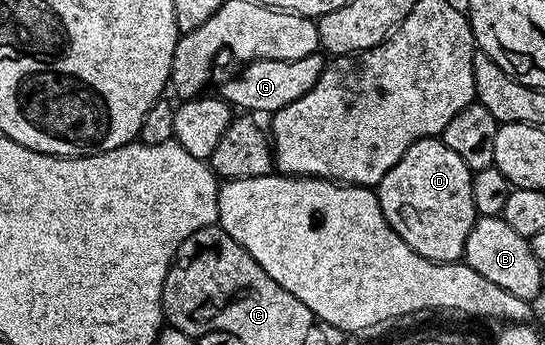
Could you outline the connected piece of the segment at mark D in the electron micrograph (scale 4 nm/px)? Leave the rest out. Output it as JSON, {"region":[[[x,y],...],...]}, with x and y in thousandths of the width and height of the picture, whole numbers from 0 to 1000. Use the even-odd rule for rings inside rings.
{"region":[[[780,397],[749,438],[697,519],[690,542],[697,612],[705,612],[705,635],[771,739],[787,757],[833,762],[853,736],[859,704],[859,670],[866,670],[873,638],[870,580],[866,577],[866,519],[870,501],[804,397]]]}

